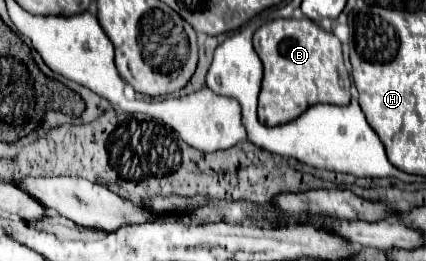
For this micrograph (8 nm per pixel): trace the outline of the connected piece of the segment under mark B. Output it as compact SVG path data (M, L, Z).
M275 19L261 25L253 35L253 47L263 61L263 83L259 93L259 121L283 125L297 119L315 103L350 103L351 79L343 63L341 43L311 19Z

